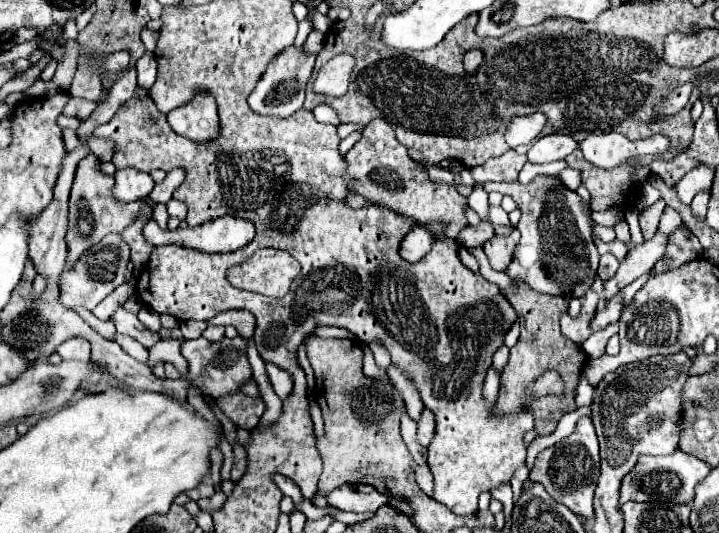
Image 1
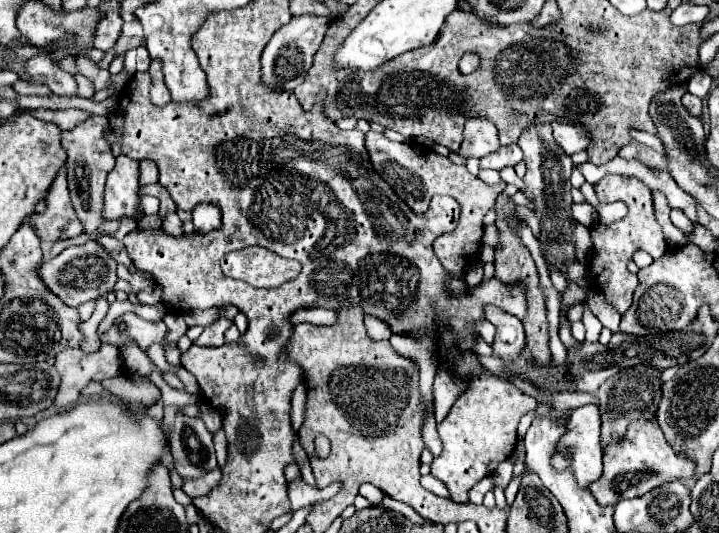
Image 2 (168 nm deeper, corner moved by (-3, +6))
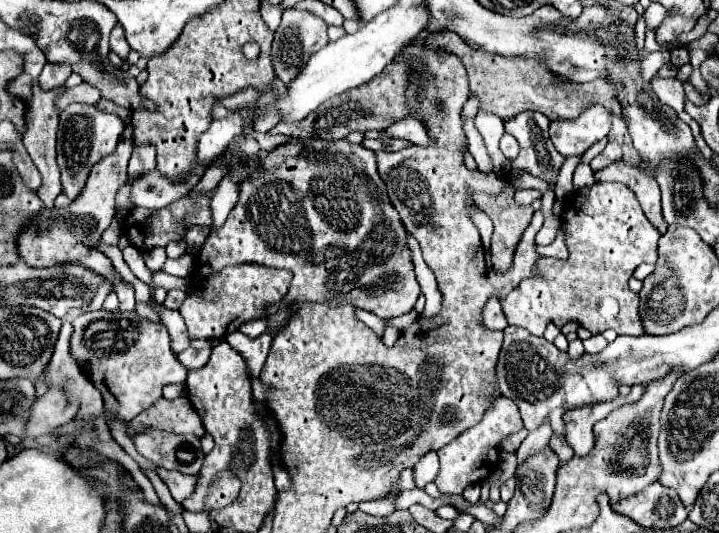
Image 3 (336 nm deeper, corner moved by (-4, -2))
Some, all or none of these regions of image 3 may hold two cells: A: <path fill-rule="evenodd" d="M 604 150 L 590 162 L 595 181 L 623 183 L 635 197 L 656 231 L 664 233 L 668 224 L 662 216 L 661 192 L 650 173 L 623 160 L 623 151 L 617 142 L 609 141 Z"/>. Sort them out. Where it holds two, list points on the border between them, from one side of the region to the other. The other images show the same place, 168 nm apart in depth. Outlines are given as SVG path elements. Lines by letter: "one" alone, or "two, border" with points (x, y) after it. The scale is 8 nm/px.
A: two, border (621, 161), (609, 163), (594, 172)

